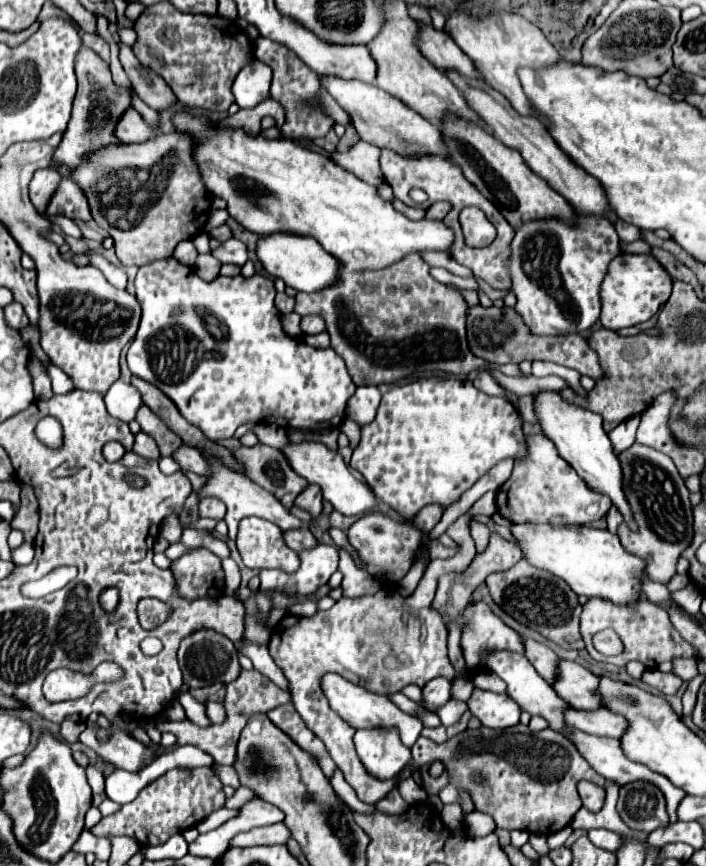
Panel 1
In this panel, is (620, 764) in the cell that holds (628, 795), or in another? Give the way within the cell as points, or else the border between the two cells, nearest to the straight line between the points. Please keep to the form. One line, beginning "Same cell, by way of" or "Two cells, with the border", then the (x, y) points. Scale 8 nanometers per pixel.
Two cells, with the border (620, 787), (631, 785), (633, 782), (644, 782), (656, 786), (656, 789), (661, 790), (663, 796), (665, 797), (666, 811), (668, 812), (670, 825)

